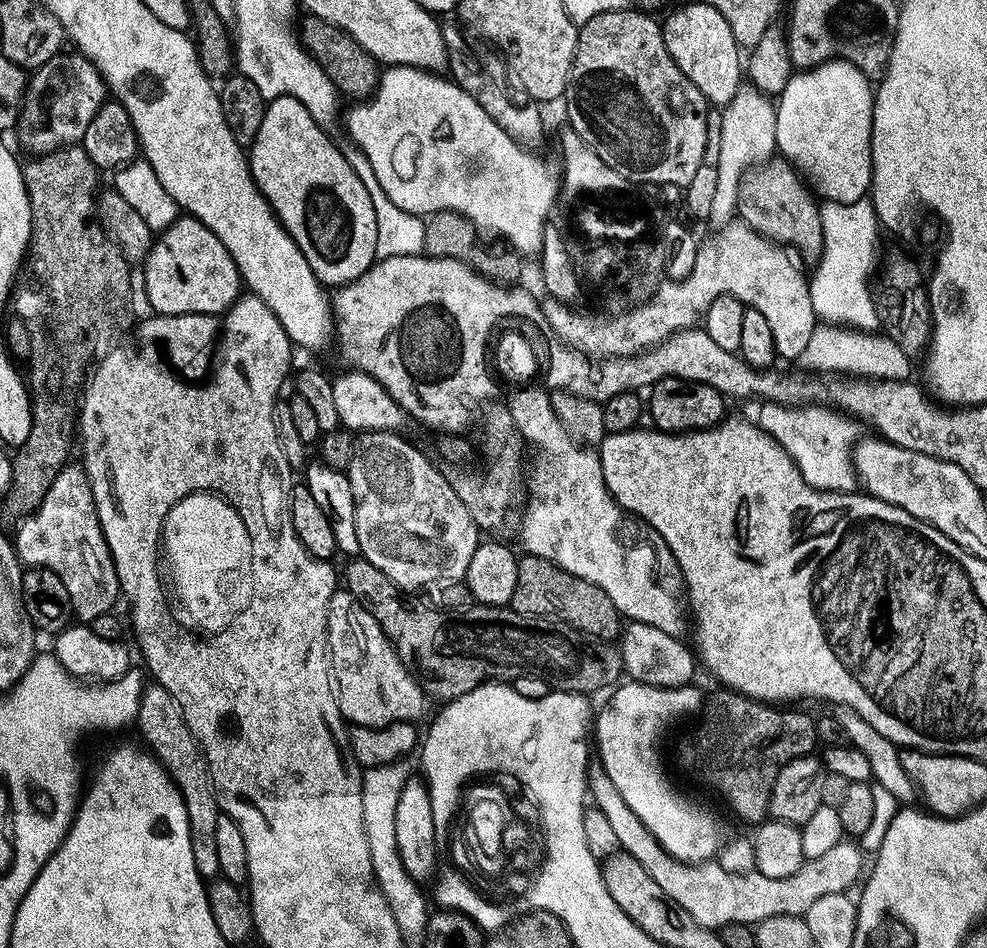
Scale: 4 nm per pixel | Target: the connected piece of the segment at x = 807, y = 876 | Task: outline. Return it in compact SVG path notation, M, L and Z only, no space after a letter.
M592 766L588 770L587 795L591 803L610 821L614 829L614 838L618 838L620 848L628 852L642 866L646 866L646 874L658 882L658 886L694 922L713 930L724 930L727 924L749 924L755 926L760 921L774 915L794 915L803 917L805 912L822 898L822 894L838 894L848 892L851 884L865 871L865 853L859 843L842 842L833 846L822 858L805 860L797 873L786 878L768 878L753 870L742 874L730 874L722 870L719 862L702 864L685 864L676 860L652 837L650 830L642 824L638 814L626 806L622 794L618 794L618 786L606 774L603 766Z

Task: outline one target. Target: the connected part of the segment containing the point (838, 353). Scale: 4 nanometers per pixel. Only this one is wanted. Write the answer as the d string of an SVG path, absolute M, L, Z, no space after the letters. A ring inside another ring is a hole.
M820 322L814 334L810 334L810 343L806 350L802 350L798 364L804 367L801 369L812 374L843 374L848 378L904 382L911 377L908 375L912 372L913 361L902 350L902 346L894 343L889 336L872 330L857 330Z

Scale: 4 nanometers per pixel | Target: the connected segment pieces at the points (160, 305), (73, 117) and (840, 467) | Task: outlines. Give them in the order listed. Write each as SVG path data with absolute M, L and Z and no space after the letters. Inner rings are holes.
M181 214L174 223L153 239L149 254L142 263L144 270L144 292L148 295L148 304L156 314L210 314L219 317L232 307L232 303L242 294L242 281L230 250L214 238L212 231L201 220Z
M61 54L31 73L14 135L32 156L79 145L94 114L106 103L106 85L100 72L85 56Z
M764 402L759 407L760 428L774 437L784 447L786 454L790 454L810 487L823 492L846 492L857 487L858 477L856 469L852 467L851 455L862 433L861 425L853 417L831 406L816 403L789 406Z

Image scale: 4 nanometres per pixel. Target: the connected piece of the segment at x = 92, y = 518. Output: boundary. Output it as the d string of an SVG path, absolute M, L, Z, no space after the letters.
M69 462L64 469L50 482L50 490L46 498L36 507L35 512L25 516L19 521L20 528L14 535L14 547L16 555L20 558L21 565L34 568L49 568L62 578L62 586L66 586L66 594L70 594L72 614L77 621L90 622L94 618L102 618L102 614L112 612L115 609L116 599L121 599L120 583L116 567L112 561L112 555L108 549L108 543L104 532L100 529L100 519L96 513L96 503L92 497L92 487L88 476L84 473L84 465L80 462Z

